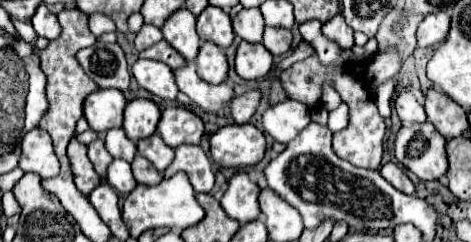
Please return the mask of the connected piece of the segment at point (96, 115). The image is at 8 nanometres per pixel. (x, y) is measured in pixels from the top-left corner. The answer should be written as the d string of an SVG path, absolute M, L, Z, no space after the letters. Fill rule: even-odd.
M99 88L85 98L83 112L95 132L107 132L109 128L119 128L123 124L125 104L123 92Z

